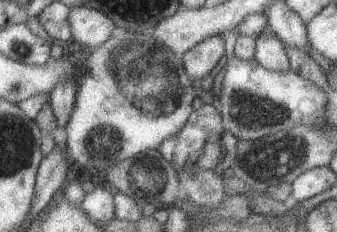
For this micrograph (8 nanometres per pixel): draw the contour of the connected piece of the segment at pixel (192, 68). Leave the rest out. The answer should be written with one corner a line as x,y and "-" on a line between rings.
214,34
181,57
188,74
195,83
198,83
216,68
216,64
224,55
229,56
224,34
218,34
218,36

